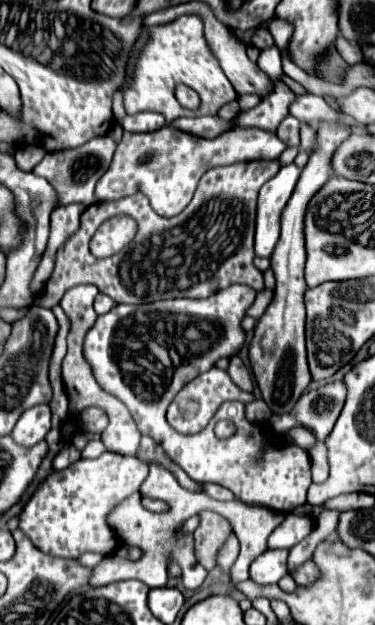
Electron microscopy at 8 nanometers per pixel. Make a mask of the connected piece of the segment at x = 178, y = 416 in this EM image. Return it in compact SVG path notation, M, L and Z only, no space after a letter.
M212 367L210 371L198 375L196 379L192 379L188 385L184 385L184 389L174 397L174 401L168 407L168 423L178 431L178 433L198 433L202 431L208 421L214 417L216 409L224 403L224 401L240 401L240 403L252 403L256 397L252 393L242 391L240 387L236 387L230 379L230 375L218 367Z

